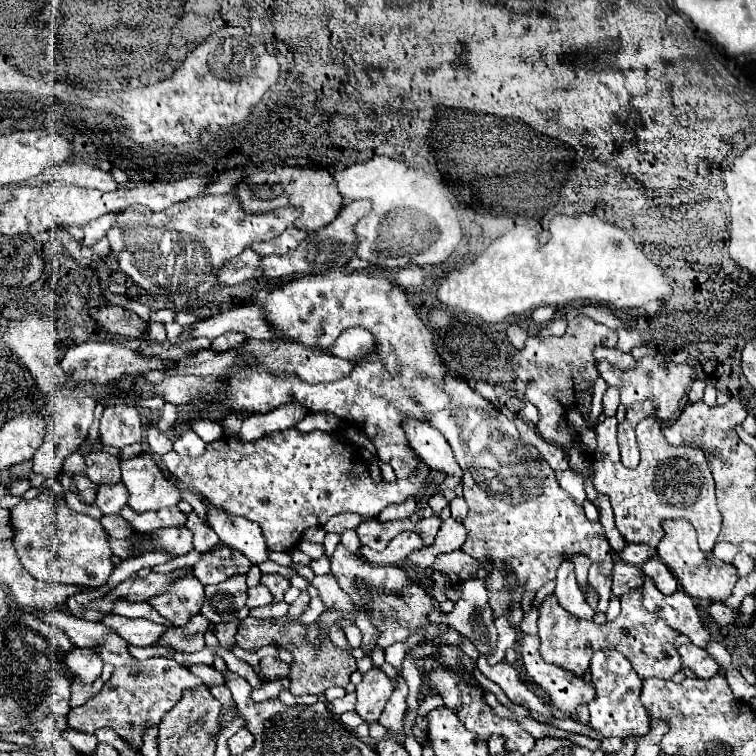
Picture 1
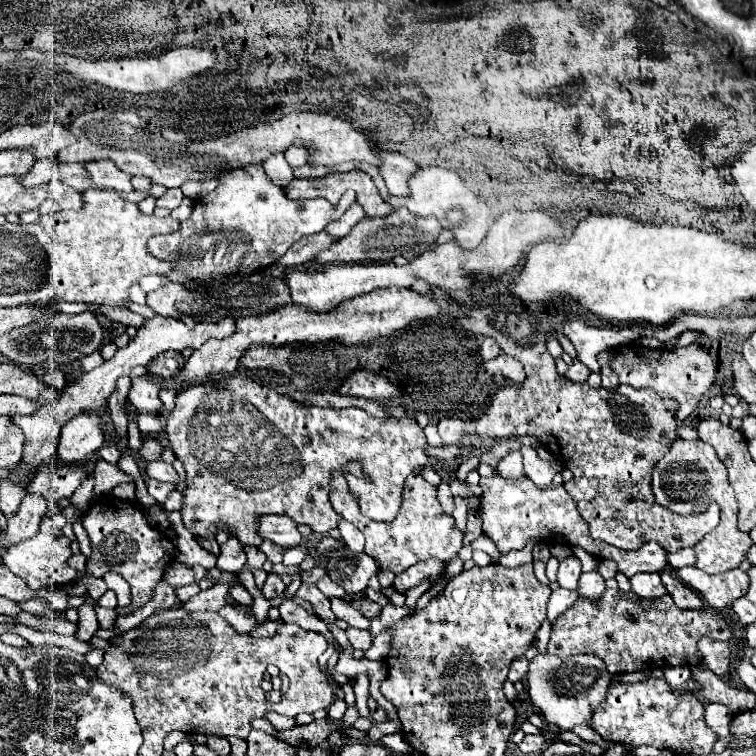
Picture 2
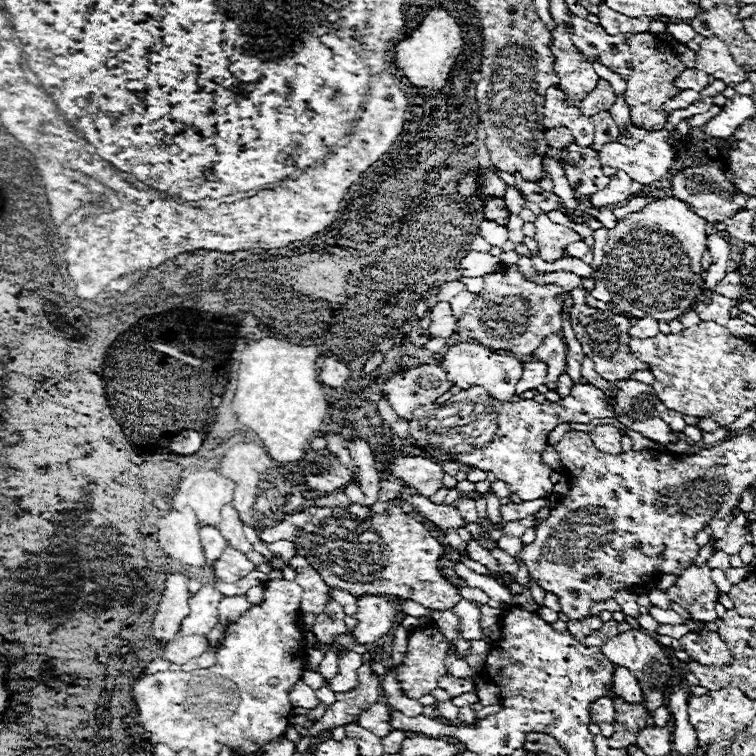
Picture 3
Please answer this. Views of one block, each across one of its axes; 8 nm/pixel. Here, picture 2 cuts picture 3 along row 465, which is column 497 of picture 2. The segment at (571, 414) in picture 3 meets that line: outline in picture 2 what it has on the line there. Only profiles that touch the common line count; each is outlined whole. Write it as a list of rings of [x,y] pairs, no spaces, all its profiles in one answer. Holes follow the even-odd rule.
[[[498,470],[490,478],[480,478],[482,498],[478,514],[482,518],[482,528],[488,538],[494,540],[502,554],[510,550],[522,550],[528,542],[540,540],[544,544],[566,544],[580,546],[596,560],[614,560],[618,570],[632,578],[638,572],[660,572],[666,564],[666,552],[656,542],[646,542],[638,550],[620,550],[616,546],[594,540],[588,532],[586,520],[580,516],[574,500],[568,496],[564,486],[538,488],[526,474],[520,478],[502,478]]]

